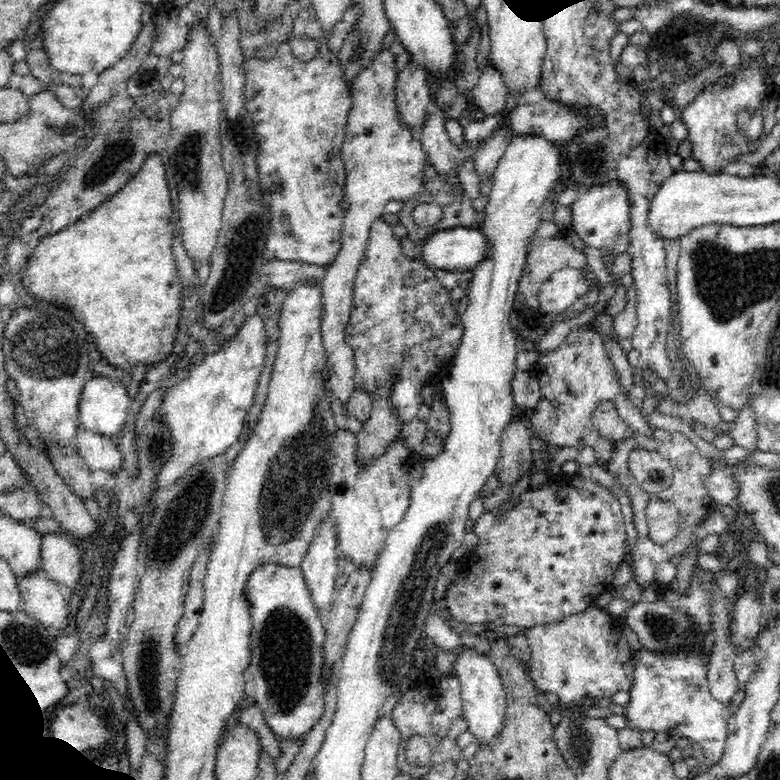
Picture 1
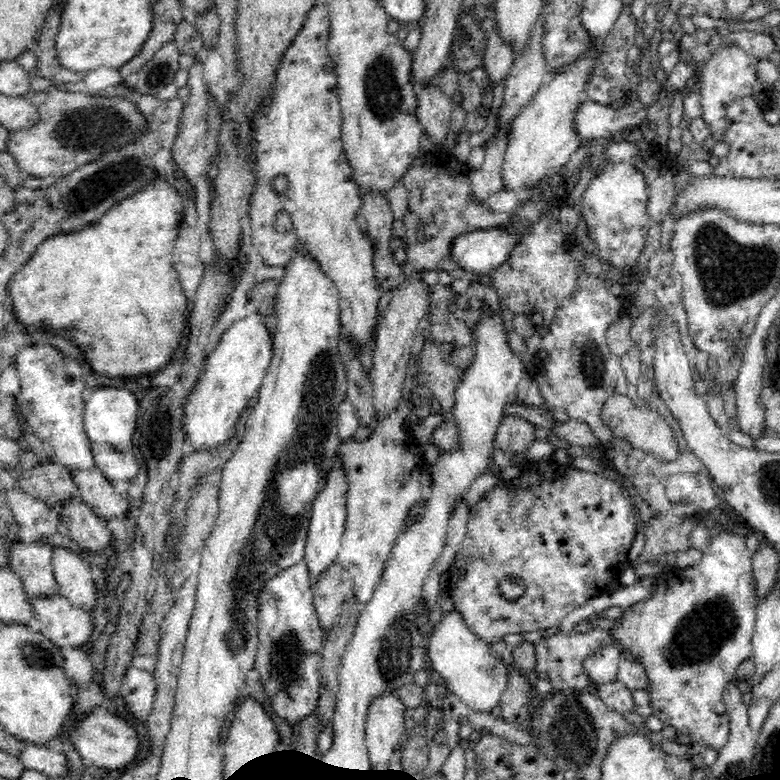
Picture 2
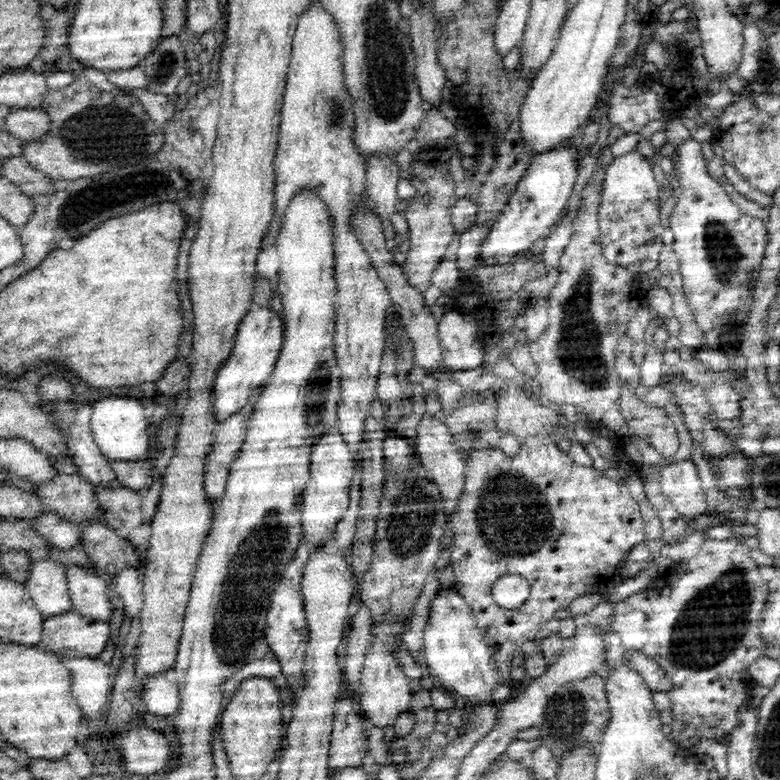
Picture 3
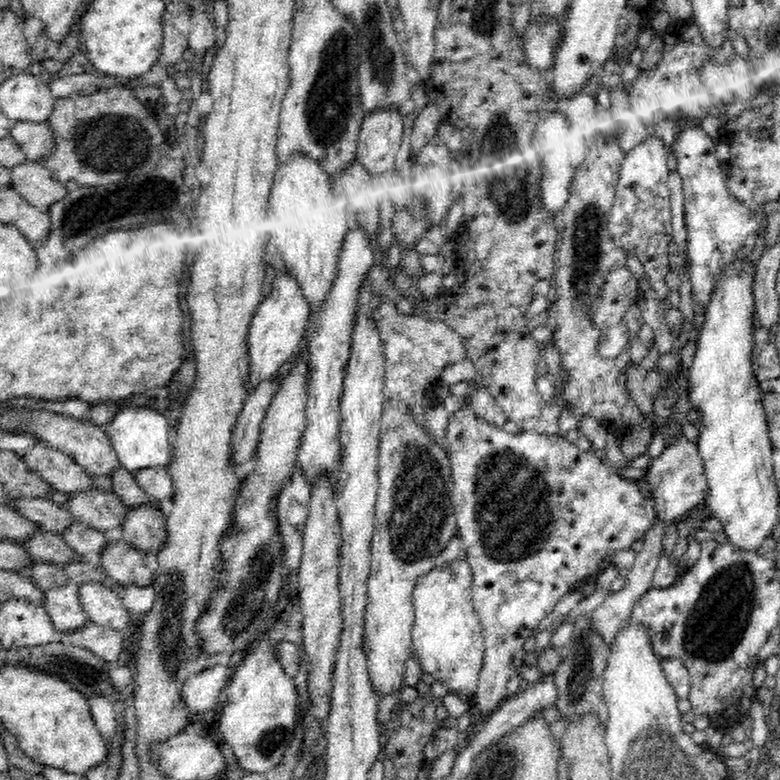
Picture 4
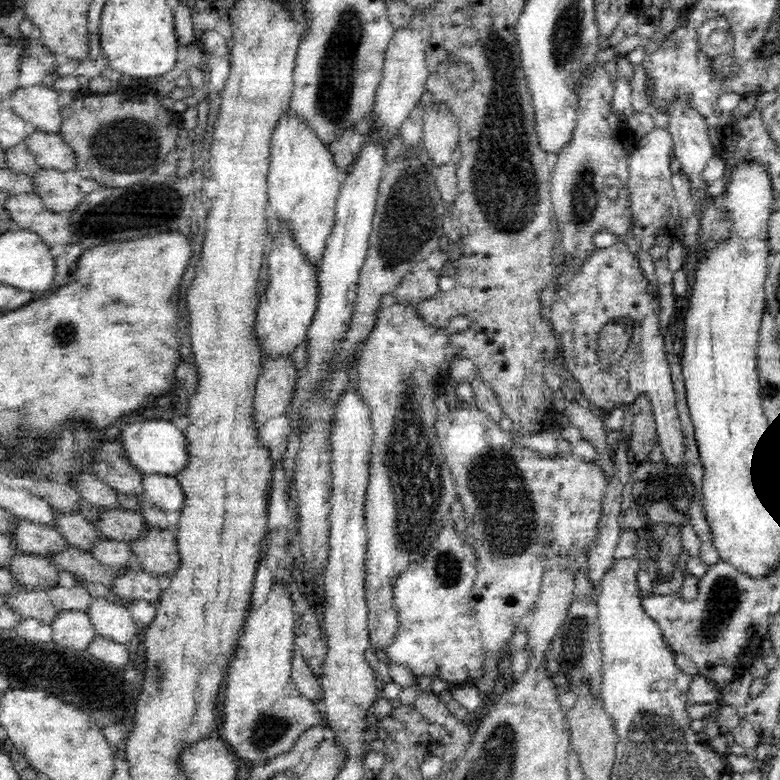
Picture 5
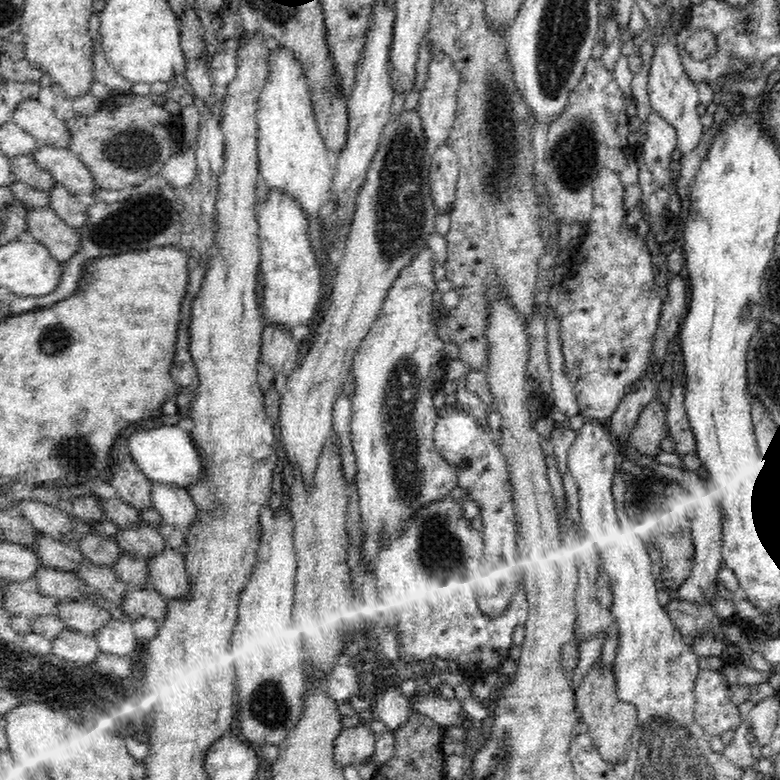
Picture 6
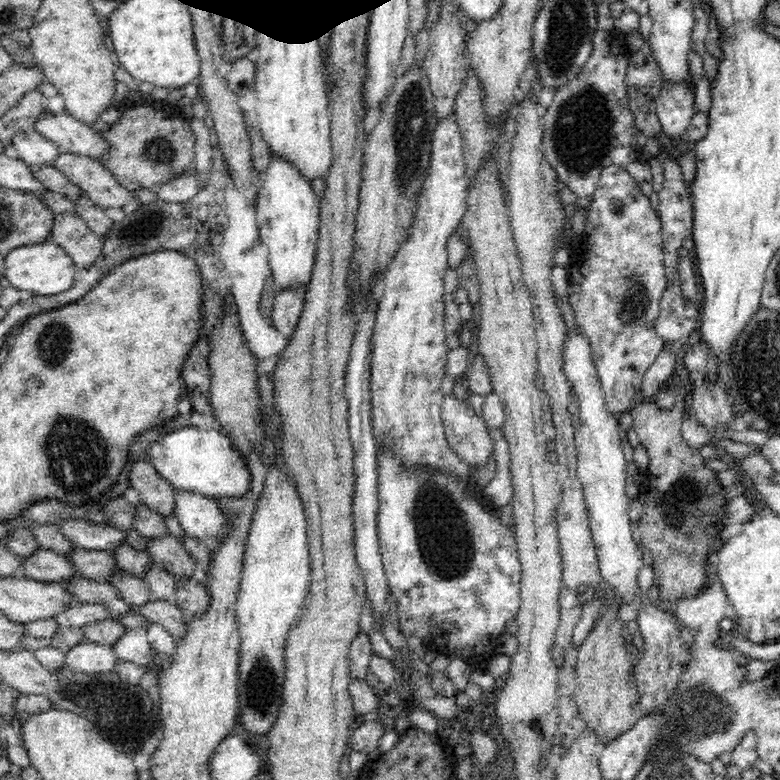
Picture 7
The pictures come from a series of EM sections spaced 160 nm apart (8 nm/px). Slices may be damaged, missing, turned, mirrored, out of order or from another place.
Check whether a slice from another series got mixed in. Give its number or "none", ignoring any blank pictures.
none

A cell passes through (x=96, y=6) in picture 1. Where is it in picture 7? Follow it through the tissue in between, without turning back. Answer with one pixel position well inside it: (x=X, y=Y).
(x=153, y=31)

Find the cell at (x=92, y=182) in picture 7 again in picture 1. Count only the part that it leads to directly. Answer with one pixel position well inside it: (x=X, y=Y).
(x=6, y=105)

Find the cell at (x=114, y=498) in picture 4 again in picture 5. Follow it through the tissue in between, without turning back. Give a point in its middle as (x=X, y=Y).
(x=122, y=524)

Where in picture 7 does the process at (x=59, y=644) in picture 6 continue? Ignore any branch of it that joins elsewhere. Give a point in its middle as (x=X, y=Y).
(x=86, y=658)

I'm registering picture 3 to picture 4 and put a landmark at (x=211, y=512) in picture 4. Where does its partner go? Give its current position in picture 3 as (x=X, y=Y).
(x=206, y=513)

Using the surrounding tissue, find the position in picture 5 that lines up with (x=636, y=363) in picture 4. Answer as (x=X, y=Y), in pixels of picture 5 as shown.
(x=631, y=364)

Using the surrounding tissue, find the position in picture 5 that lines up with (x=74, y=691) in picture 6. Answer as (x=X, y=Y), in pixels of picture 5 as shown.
(x=80, y=688)

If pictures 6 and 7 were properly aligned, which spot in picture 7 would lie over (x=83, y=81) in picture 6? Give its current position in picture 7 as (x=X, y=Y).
(x=89, y=78)

